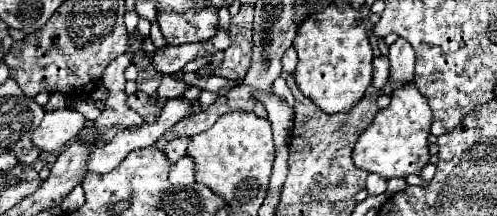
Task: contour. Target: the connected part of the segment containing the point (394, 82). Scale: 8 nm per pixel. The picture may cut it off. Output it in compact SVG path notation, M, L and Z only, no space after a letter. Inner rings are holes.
M397 39L393 47L389 49L389 63L391 63L391 89L401 87L403 83L413 81L413 63L415 63L415 51L405 39Z

